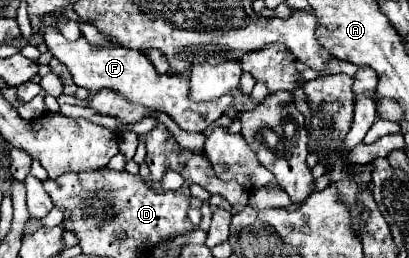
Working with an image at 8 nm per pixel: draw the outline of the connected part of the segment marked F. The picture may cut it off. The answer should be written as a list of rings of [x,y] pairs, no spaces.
[[[53,25],[43,27],[43,39],[53,57],[57,57],[69,69],[77,87],[85,87],[91,93],[97,93],[101,89],[113,89],[131,99],[133,103],[155,107],[157,111],[167,113],[185,131],[205,131],[207,125],[219,119],[231,105],[229,95],[209,103],[189,101],[189,79],[185,75],[157,75],[153,63],[145,55],[139,55],[139,51],[125,47],[97,47],[91,45],[83,35],[77,41],[69,41]]]

